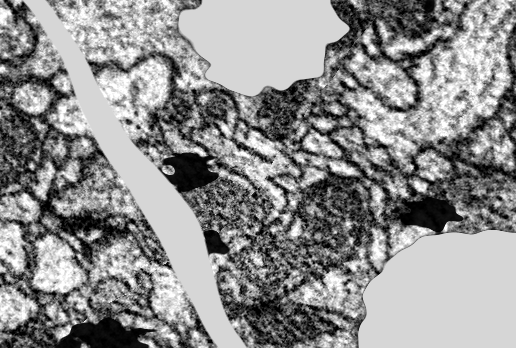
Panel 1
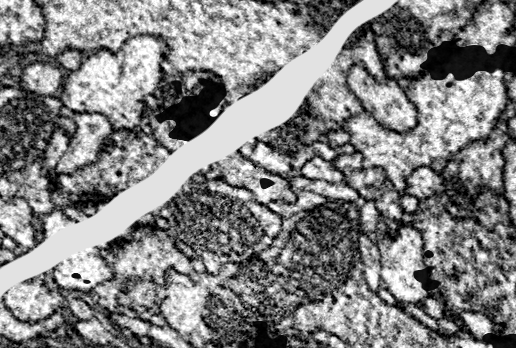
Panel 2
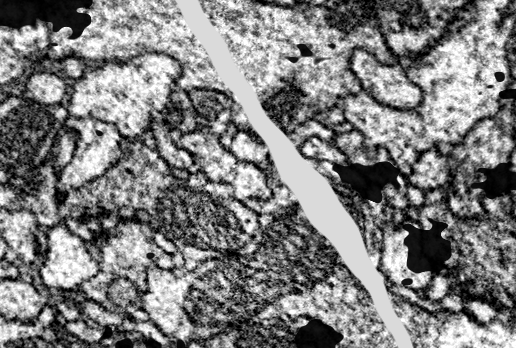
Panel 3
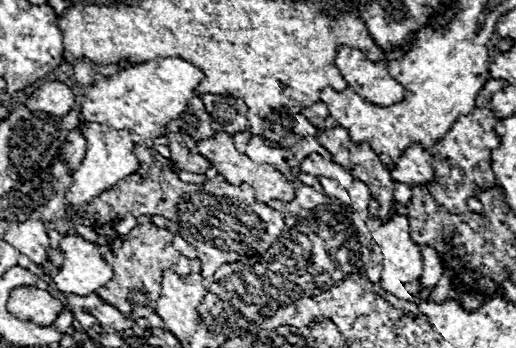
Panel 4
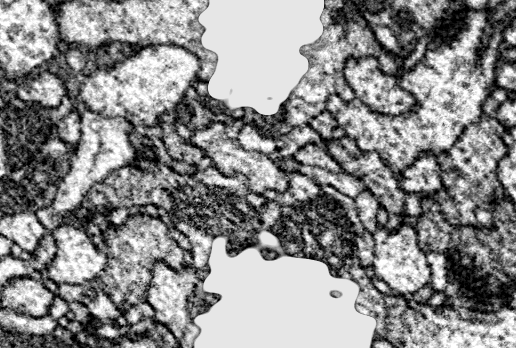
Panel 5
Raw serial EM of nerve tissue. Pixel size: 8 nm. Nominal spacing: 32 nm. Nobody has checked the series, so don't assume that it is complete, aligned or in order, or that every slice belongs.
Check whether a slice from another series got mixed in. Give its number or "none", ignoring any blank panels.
none

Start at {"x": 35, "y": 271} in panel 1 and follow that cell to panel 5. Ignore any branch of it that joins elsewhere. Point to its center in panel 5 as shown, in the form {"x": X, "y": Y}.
{"x": 78, "y": 262}

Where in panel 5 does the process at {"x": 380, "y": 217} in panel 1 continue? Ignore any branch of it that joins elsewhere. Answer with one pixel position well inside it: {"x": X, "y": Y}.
{"x": 367, "y": 204}

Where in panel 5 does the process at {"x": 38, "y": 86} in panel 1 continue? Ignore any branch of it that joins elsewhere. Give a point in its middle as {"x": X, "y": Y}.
{"x": 47, "y": 89}

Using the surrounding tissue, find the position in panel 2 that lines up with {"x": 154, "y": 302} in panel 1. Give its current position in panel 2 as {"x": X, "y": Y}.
{"x": 169, "y": 311}

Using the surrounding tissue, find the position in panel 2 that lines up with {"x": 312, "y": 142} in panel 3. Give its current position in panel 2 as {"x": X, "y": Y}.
{"x": 315, "y": 163}

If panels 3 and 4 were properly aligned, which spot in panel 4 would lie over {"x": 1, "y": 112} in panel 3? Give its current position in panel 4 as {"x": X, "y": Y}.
{"x": 10, "y": 121}

